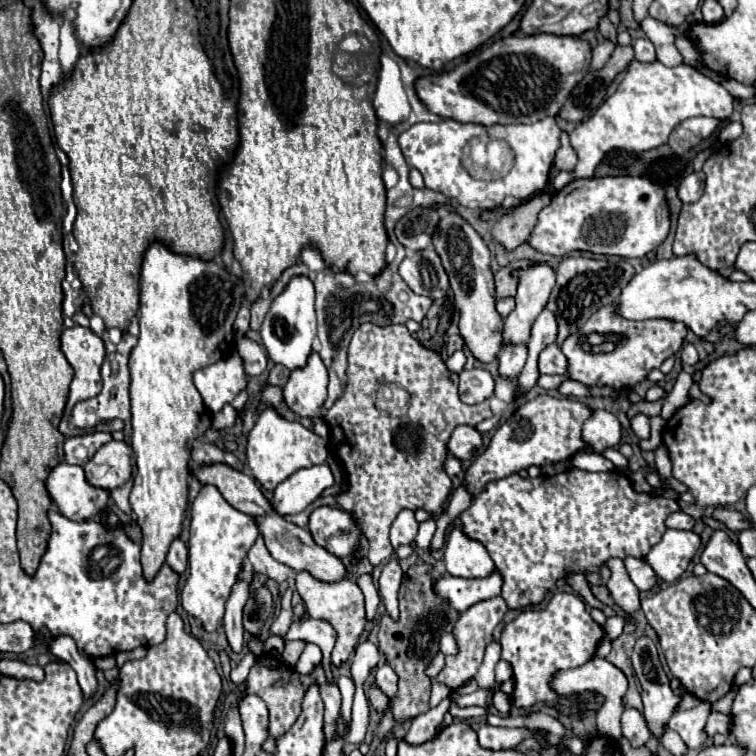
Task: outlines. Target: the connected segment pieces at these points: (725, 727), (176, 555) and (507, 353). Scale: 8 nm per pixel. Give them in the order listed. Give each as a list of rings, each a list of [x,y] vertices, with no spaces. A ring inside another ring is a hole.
[[[712,711],[705,725],[705,732],[711,737],[713,737],[716,733],[728,736],[730,734],[730,726],[730,716]]]
[[[175,538],[171,542],[169,554],[167,554],[167,564],[177,572],[183,574],[183,570],[187,568],[187,544],[181,538]]]
[[[505,344],[497,356],[499,360],[499,374],[505,378],[517,378],[523,370],[527,360],[527,346],[525,344]]]

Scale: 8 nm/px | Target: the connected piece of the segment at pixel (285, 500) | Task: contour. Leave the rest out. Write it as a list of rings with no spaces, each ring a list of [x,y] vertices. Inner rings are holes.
[[[327,464],[301,468],[275,488],[271,498],[271,508],[281,516],[299,514],[301,510],[307,508],[307,504],[317,500],[317,496],[331,484],[333,484],[333,474]]]

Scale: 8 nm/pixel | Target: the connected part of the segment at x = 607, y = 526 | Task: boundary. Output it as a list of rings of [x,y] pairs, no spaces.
[[[571,468],[555,476],[541,475],[536,478],[521,478],[519,474],[505,480],[489,482],[483,492],[473,498],[471,506],[459,516],[463,532],[485,544],[495,568],[503,574],[505,584],[501,596],[509,608],[521,608],[539,604],[551,586],[569,572],[595,572],[607,558],[637,556],[645,558],[649,550],[661,540],[665,532],[665,518],[677,512],[675,500],[639,494],[629,484],[629,478],[621,472],[581,472]]]

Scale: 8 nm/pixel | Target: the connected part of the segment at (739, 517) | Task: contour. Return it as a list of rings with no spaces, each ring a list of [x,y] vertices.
[[[715,508],[713,518],[719,520],[721,524],[725,524],[733,532],[739,532],[739,530],[745,530],[745,528],[751,528],[753,526],[741,512],[731,510],[731,508]]]

